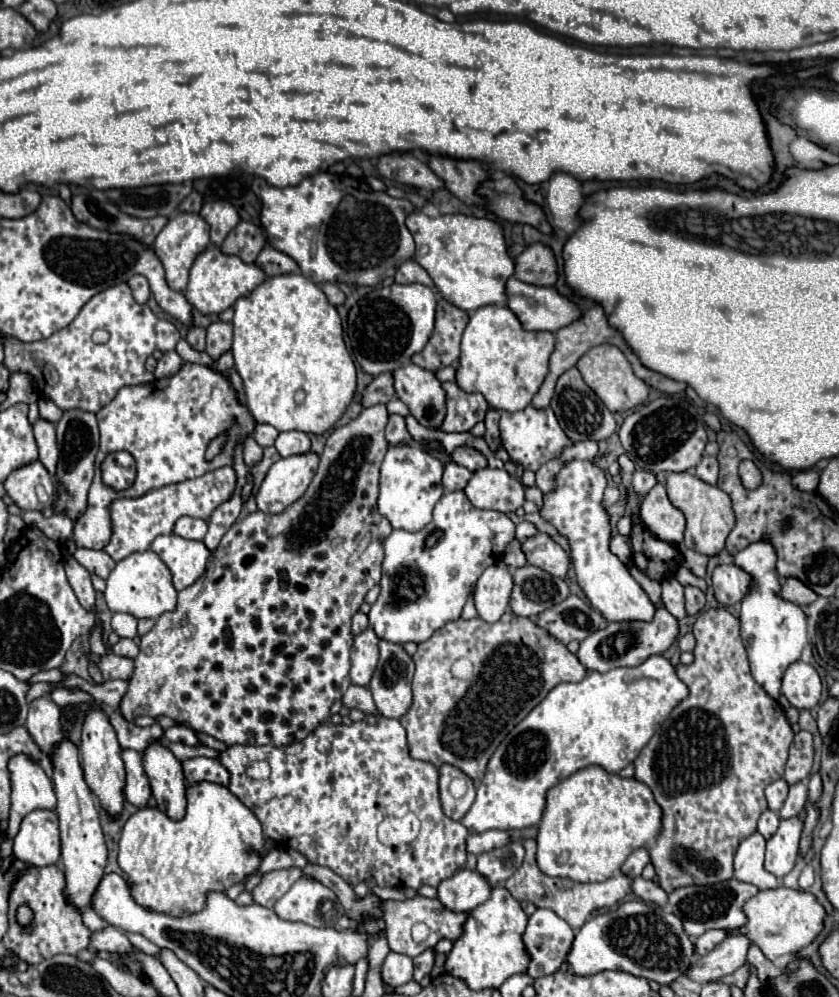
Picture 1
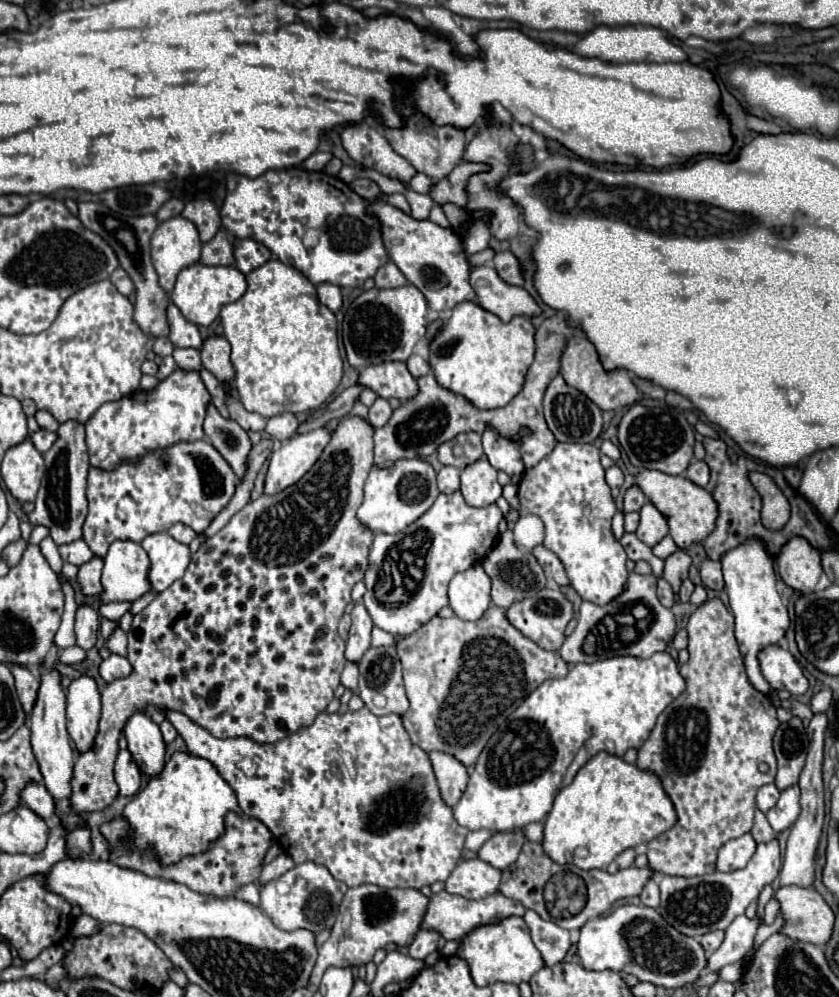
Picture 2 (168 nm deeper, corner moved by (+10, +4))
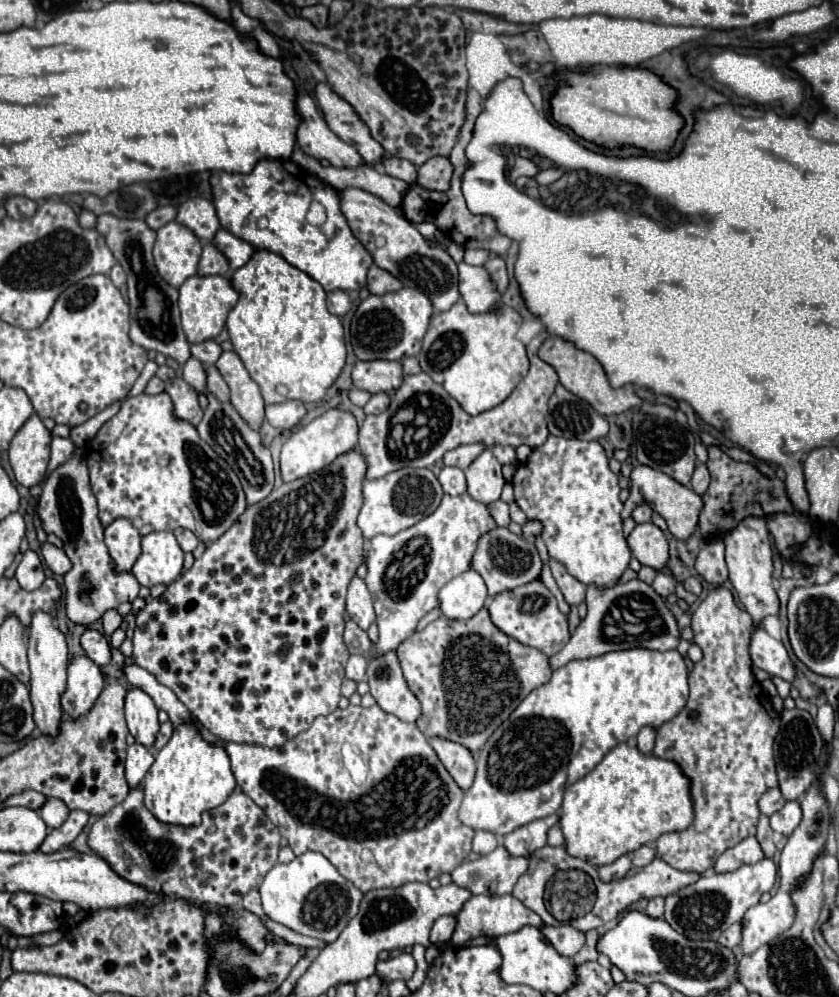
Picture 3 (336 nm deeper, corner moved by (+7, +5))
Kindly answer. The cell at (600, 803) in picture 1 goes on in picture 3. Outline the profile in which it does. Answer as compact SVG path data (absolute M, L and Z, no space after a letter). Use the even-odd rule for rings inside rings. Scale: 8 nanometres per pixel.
M620 743L580 781L566 787L558 811L566 851L592 865L614 863L620 855L656 841L670 831L686 829L692 819L690 783L674 761L642 755L632 743Z

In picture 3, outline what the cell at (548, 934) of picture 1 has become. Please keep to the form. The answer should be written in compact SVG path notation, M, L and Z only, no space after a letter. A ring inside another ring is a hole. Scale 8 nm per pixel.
M542 925L540 933L552 943L552 947L562 957L574 957L584 945L584 933L580 933L578 929L572 929L570 925L558 925L558 927Z

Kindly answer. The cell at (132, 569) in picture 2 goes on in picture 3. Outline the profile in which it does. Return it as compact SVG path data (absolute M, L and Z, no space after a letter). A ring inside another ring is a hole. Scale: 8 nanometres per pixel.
M116 519L112 525L104 529L104 543L114 561L116 573L130 573L136 559L142 553L140 533L126 519Z

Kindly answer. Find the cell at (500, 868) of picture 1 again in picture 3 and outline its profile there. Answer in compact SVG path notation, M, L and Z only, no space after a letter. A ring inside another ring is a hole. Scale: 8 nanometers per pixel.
M558 815L522 825L520 829L504 835L502 845L512 857L528 857L528 853L534 853L536 849L546 845L546 831L556 823L558 823Z

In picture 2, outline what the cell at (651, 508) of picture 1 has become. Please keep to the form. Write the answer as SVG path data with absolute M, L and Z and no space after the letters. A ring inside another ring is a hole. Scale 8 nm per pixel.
M645 504L639 514L641 514L641 522L639 522L639 528L635 530L635 534L641 542L645 542L647 546L653 548L661 538L665 538L669 534L667 520L653 504Z

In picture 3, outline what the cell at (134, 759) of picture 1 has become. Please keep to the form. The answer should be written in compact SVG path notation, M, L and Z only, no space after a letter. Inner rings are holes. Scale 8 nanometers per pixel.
M130 745L128 747L128 757L126 757L126 781L128 781L128 787L130 789L136 789L144 775L148 773L150 765L154 761L154 755L150 749L146 749L144 745Z

